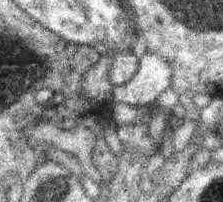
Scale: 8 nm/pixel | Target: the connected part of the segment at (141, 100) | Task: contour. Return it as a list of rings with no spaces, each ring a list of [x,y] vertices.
[[[148,51],[142,57],[137,76],[115,87],[114,102],[123,101],[133,106],[147,107],[173,87],[174,76],[175,67],[167,57]]]

